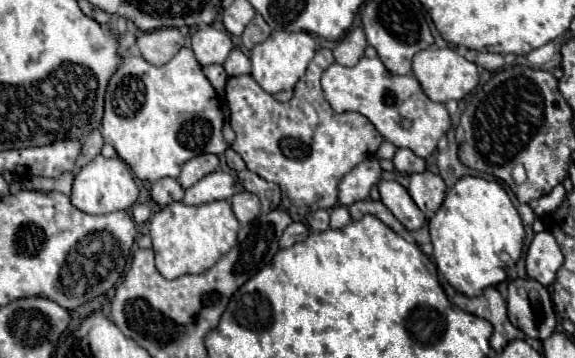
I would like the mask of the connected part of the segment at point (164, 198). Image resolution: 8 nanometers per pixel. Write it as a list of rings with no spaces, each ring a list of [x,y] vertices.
[[[159,179],[151,187],[151,197],[159,207],[165,207],[173,201],[181,201],[185,195],[183,187],[177,183],[177,179]]]

